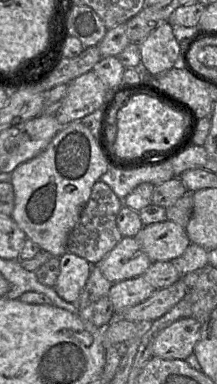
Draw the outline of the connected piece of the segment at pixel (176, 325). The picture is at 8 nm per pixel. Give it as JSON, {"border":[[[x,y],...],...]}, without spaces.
{"border":[[[193,317],[181,318],[163,329],[153,343],[153,356],[185,360],[194,352],[201,335],[201,323]]]}

